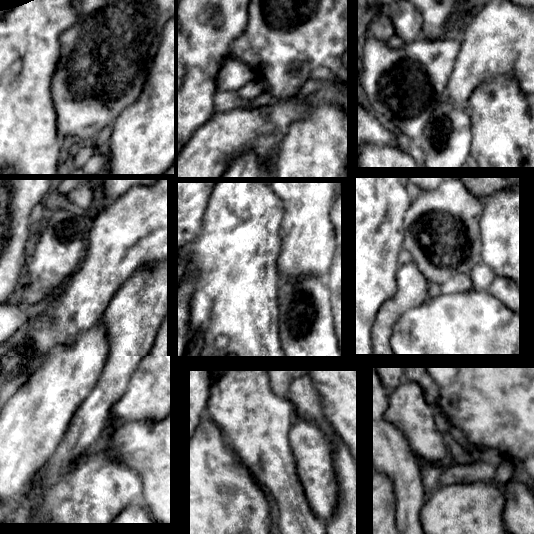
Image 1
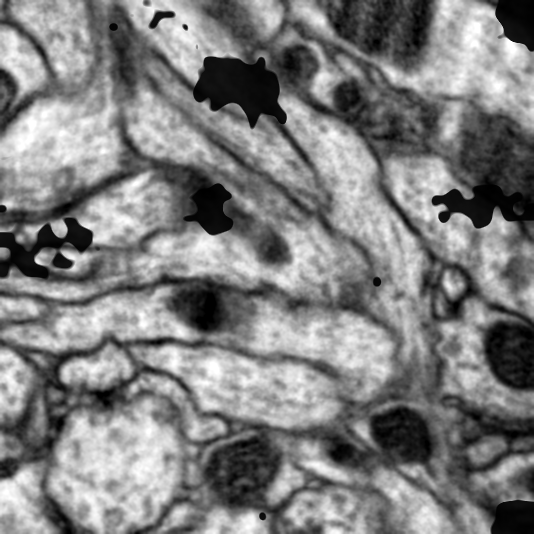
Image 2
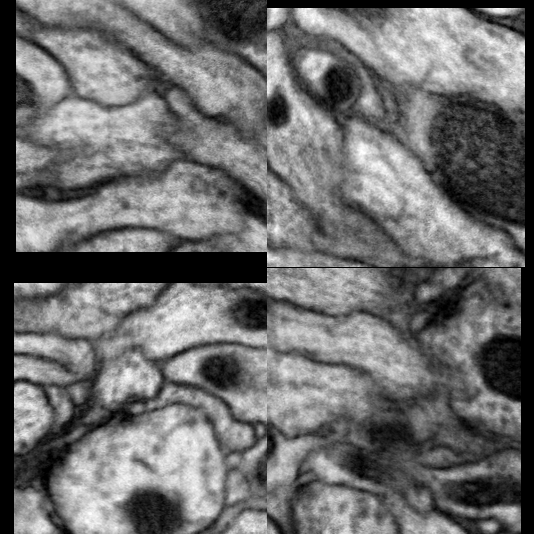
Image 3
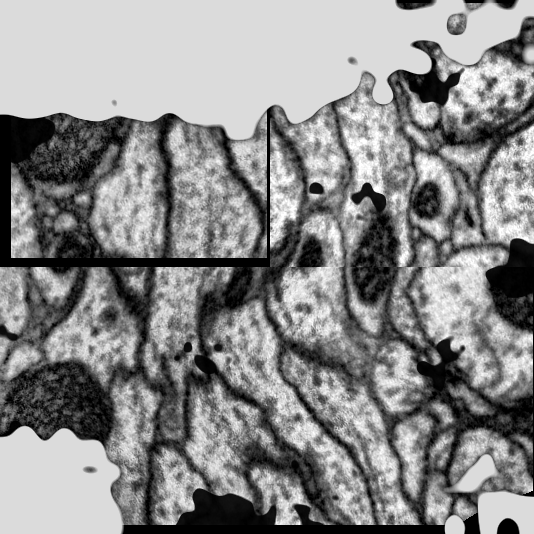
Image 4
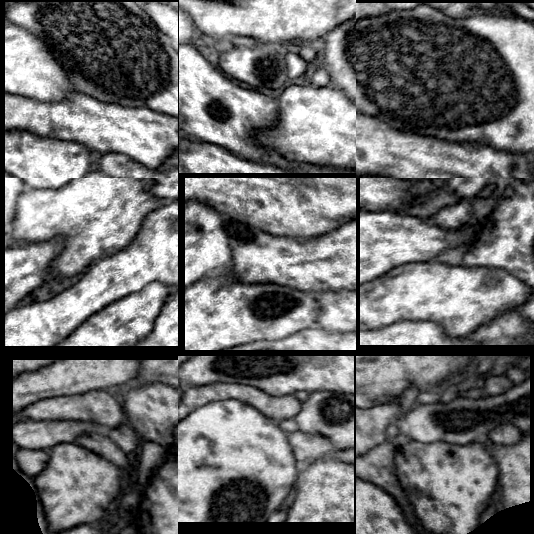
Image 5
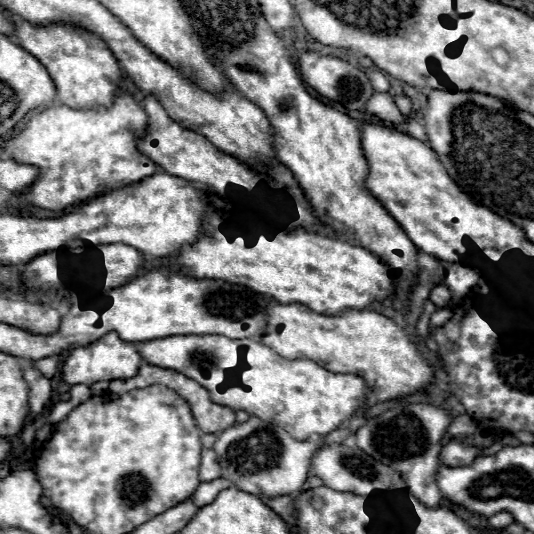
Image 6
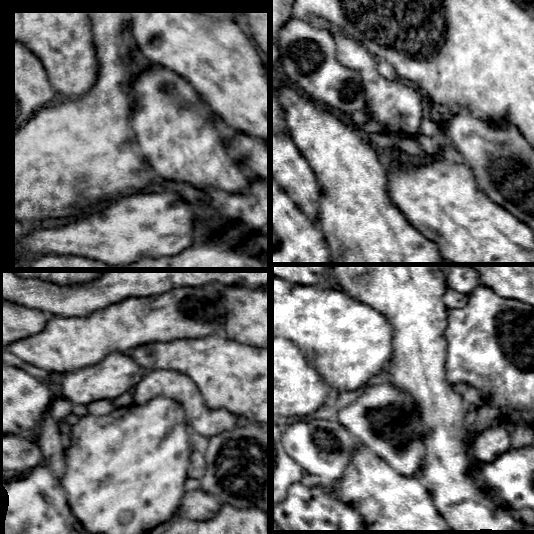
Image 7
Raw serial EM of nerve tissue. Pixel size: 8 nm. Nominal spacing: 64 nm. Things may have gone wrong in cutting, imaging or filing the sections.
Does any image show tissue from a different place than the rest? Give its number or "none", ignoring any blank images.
none

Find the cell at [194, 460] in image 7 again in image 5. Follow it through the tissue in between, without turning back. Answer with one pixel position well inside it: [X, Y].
[309, 448]

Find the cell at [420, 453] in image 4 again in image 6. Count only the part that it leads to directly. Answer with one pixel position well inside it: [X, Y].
[38, 319]

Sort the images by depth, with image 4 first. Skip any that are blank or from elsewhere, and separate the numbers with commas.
4, 5, 3, 6, 1, 2, 7

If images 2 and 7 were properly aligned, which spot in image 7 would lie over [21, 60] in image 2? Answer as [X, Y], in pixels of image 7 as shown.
[24, 78]

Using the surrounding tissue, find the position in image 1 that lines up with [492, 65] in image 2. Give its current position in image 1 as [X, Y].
[15, 80]

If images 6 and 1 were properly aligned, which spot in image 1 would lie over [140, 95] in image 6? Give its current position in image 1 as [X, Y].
[119, 417]

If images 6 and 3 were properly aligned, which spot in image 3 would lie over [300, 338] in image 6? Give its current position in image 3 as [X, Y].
[287, 331]

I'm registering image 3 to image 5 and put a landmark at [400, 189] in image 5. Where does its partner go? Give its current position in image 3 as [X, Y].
[406, 256]

